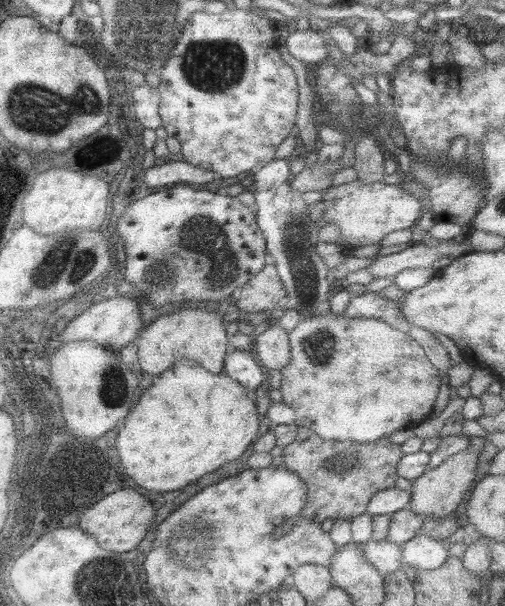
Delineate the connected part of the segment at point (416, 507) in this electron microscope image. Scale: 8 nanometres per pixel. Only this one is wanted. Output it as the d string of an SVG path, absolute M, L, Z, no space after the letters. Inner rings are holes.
M470 447L463 451L457 451L455 455L450 455L439 463L433 469L427 468L419 477L410 482L410 498L407 508L415 515L423 517L437 517L439 519L454 513L455 507L461 503L463 495L471 489L473 479L478 475L477 456L479 453L473 453Z

